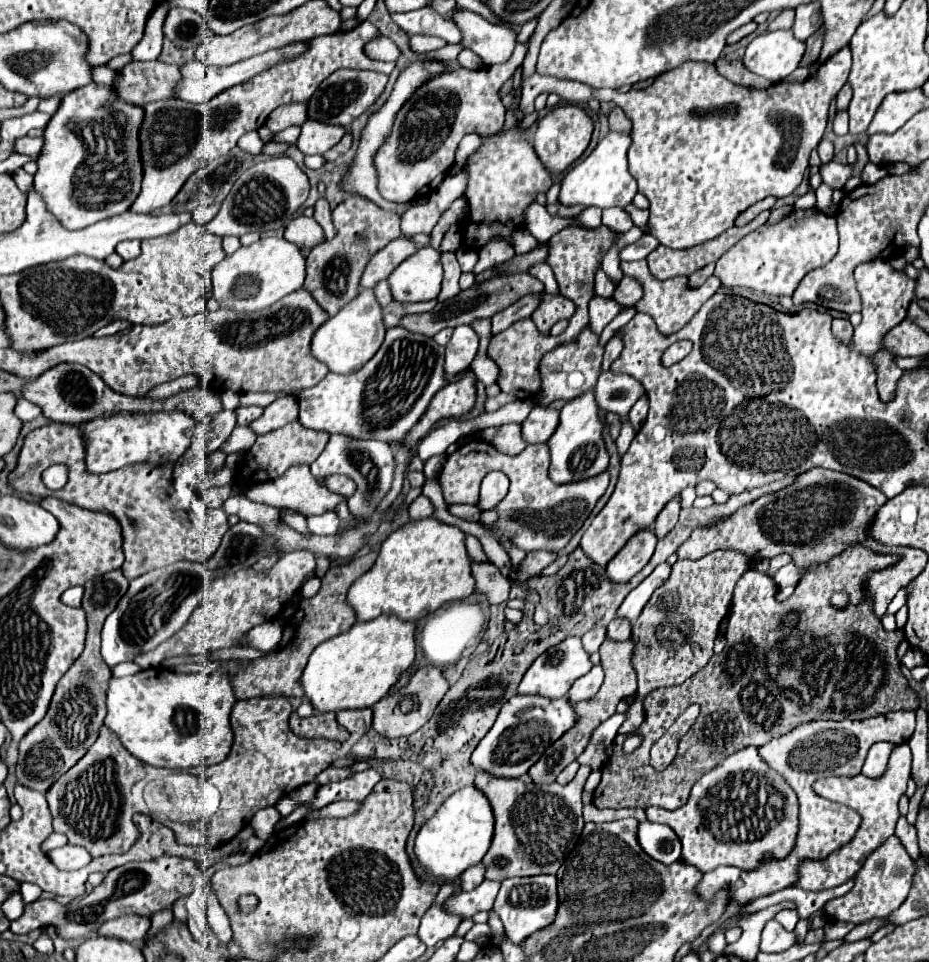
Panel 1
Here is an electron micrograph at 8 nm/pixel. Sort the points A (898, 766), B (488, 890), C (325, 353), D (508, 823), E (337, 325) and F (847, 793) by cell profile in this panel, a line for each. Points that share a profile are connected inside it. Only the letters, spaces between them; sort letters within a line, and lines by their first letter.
A F
B
C E
D

